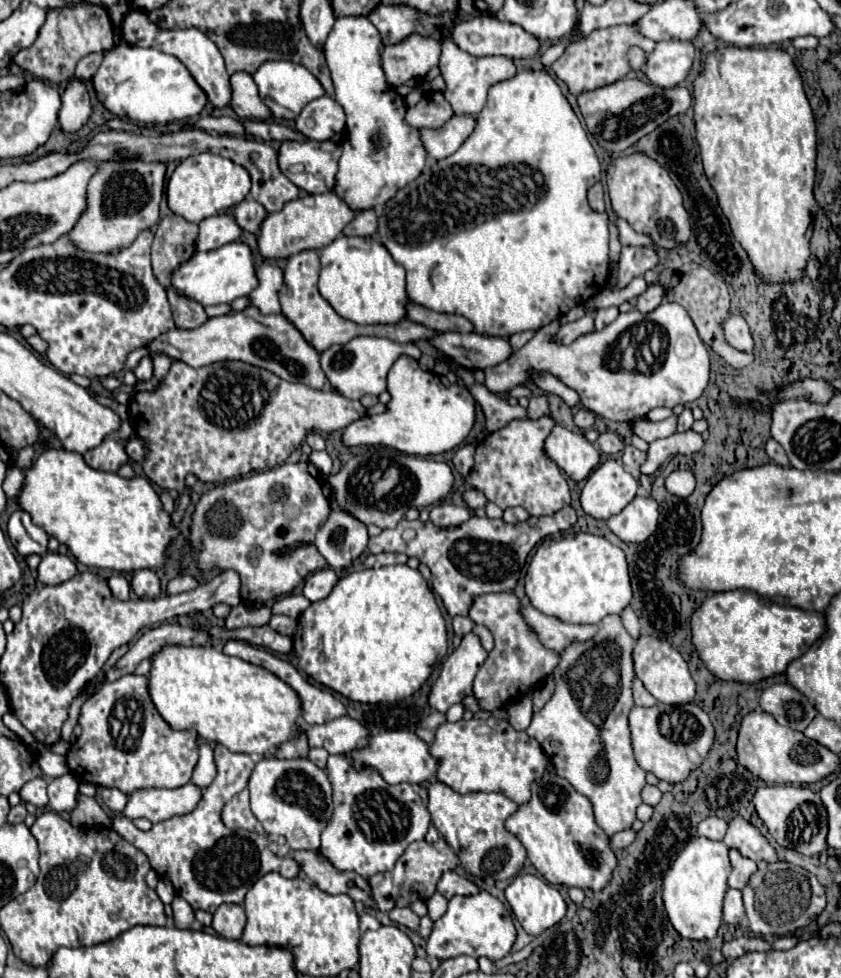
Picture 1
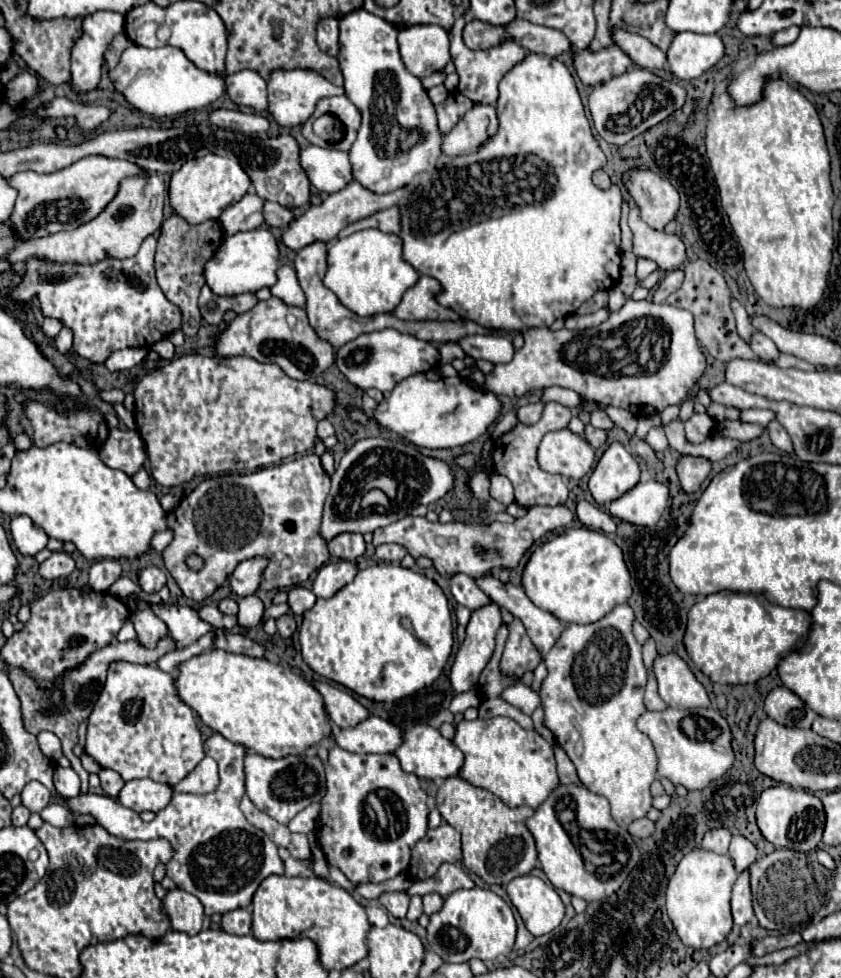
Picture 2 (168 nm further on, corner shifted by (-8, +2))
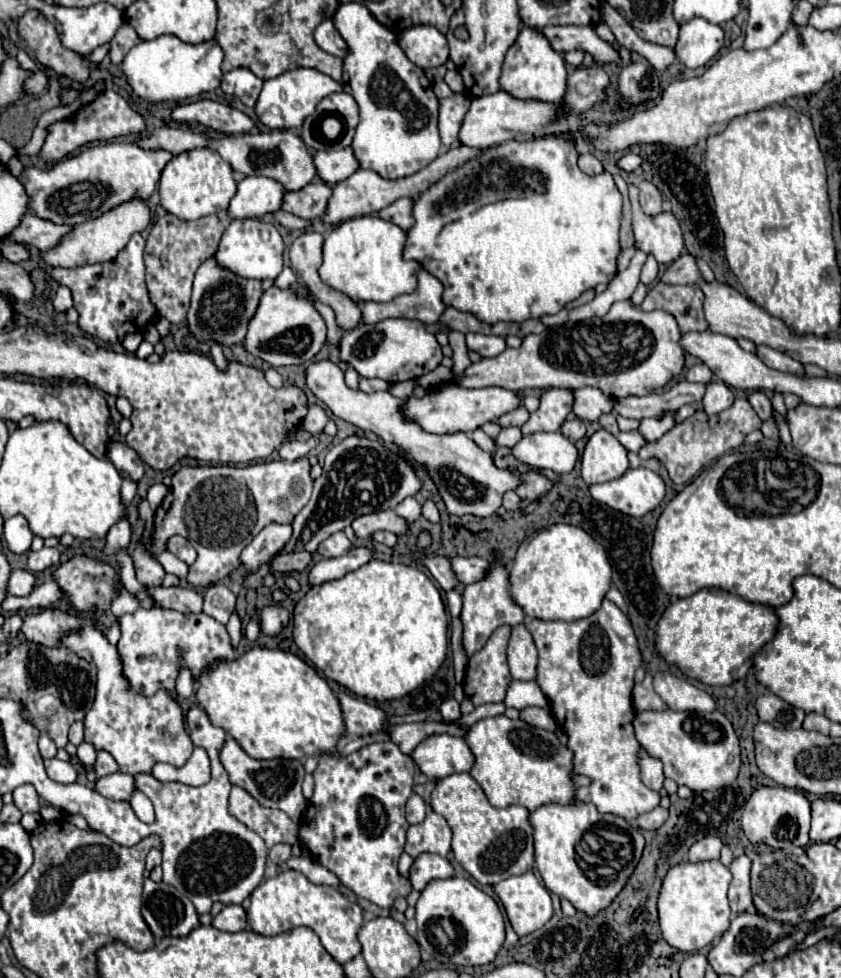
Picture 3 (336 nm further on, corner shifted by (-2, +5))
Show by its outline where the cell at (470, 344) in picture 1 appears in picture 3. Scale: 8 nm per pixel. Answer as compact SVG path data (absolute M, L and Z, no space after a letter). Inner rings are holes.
M476 332L466 334L466 344L470 350L478 352L484 358L494 358L506 350L506 340L502 336L486 336Z

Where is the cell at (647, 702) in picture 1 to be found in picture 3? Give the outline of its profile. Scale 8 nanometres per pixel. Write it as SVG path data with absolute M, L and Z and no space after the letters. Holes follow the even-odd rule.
M646 676L638 686L634 686L632 702L634 702L634 708L638 712L644 712L644 710L666 710L666 704L662 702L662 698L652 688L652 676Z

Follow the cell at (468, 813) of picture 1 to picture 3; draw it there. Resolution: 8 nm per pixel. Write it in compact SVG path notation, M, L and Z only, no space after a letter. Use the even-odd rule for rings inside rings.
M452 774L436 782L432 790L430 806L436 814L444 816L448 826L454 832L452 838L452 852L456 862L480 884L498 884L510 876L524 874L534 864L534 842L532 842L532 826L530 826L530 812L522 806L508 806L508 808L494 808L490 806L484 790L470 774Z

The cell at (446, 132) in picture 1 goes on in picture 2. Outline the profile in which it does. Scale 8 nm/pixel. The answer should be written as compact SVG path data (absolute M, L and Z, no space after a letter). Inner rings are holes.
M474 105L462 119L452 127L452 131L442 135L442 153L444 155L462 155L476 151L484 139L496 133L498 119L494 105Z

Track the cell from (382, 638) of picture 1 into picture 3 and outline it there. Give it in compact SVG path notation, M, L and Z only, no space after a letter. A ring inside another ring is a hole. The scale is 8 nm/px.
M372 560L344 578L312 586L294 608L294 642L326 678L370 700L396 700L416 690L442 666L448 650L448 618L432 580L414 566Z

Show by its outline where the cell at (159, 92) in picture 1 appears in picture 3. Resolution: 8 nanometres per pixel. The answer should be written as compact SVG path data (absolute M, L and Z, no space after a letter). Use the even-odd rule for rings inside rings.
M160 36L156 40L134 46L122 62L122 72L140 98L146 98L150 102L180 102L200 96L208 90L216 90L222 80L222 60L224 52L218 46L216 38L200 44L188 44L176 36Z

